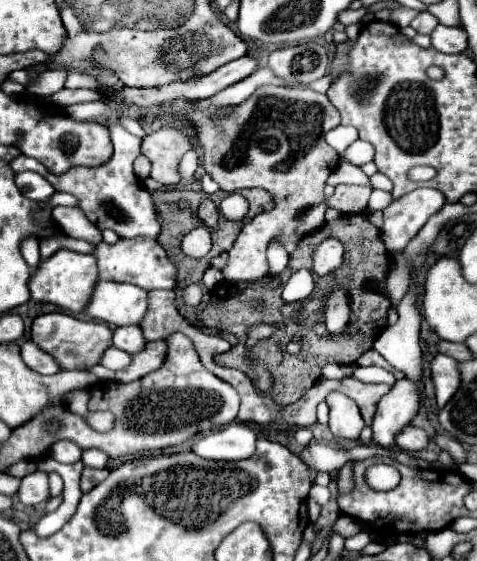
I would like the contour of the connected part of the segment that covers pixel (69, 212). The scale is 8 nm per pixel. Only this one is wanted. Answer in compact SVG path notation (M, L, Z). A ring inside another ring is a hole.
M54 207L52 209L52 221L68 237L84 239L84 241L90 241L94 245L102 241L100 229L96 225L92 225L90 221L86 221L86 215L80 209L74 209L74 207Z

